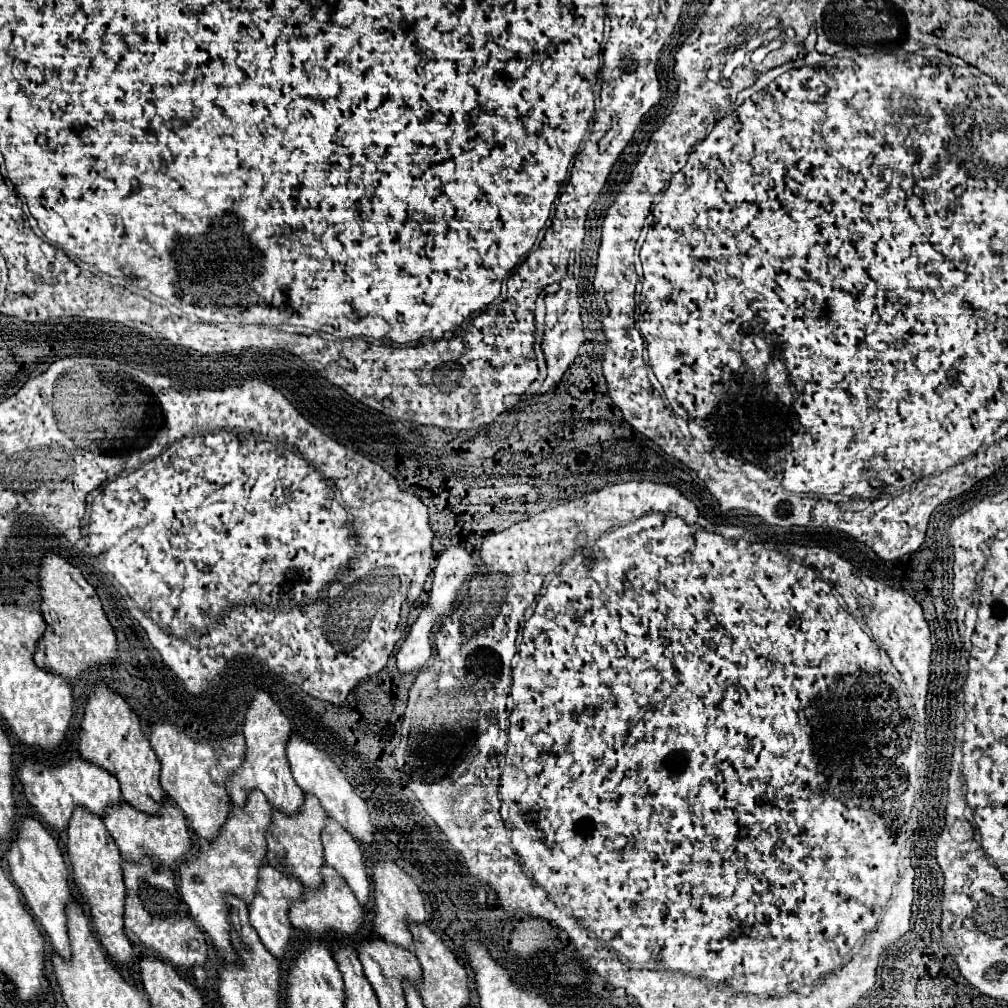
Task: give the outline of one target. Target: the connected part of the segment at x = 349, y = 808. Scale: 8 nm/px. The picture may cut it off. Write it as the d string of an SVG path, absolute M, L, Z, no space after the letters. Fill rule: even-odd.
M296 733L288 741L286 755L288 755L290 767L292 767L292 775L294 775L296 783L300 785L300 789L308 795L318 797L324 811L332 819L336 819L352 835L352 839L356 839L358 843L364 843L364 845L372 845L374 843L374 825L370 821L370 809L368 809L366 801L356 795L354 787L350 785L346 775L334 765L334 761L324 751L316 749L312 743L300 739L300 735L296 735Z

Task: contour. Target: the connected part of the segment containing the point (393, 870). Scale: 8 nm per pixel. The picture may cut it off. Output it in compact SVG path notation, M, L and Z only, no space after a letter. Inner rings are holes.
M380 859L374 863L372 879L374 879L374 931L382 935L384 941L410 949L414 939L408 929L408 921L412 923L426 921L424 899L420 895L418 885L404 871L400 871L396 863L392 863L390 859Z

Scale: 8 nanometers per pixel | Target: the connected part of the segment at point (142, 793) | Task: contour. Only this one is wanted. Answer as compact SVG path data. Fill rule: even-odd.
M100 685L88 697L88 705L82 719L80 731L80 755L112 773L122 789L122 797L126 803L144 813L158 813L164 803L164 791L160 787L160 763L156 753L152 751L148 739L140 729L138 717L132 713L128 703L112 693L108 687Z

